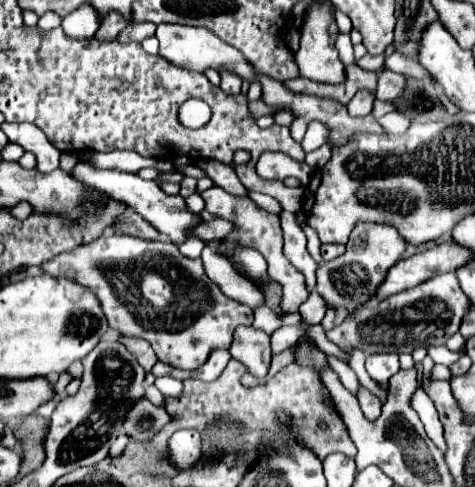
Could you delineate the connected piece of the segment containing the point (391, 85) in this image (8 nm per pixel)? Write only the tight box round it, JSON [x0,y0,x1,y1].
[377,71,403,99]

